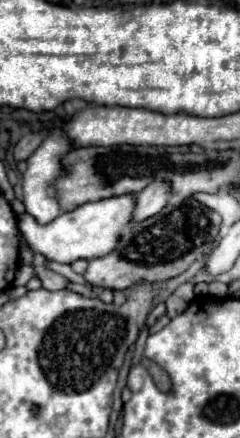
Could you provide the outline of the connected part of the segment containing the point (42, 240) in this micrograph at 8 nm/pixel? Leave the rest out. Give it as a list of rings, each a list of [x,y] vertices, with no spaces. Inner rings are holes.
[[[116,196],[112,200],[98,200],[96,204],[82,204],[72,212],[64,212],[48,224],[38,224],[28,212],[18,216],[18,228],[32,248],[32,252],[42,254],[46,260],[72,264],[74,260],[100,258],[112,252],[118,244],[120,232],[130,224],[134,208],[134,196]]]

